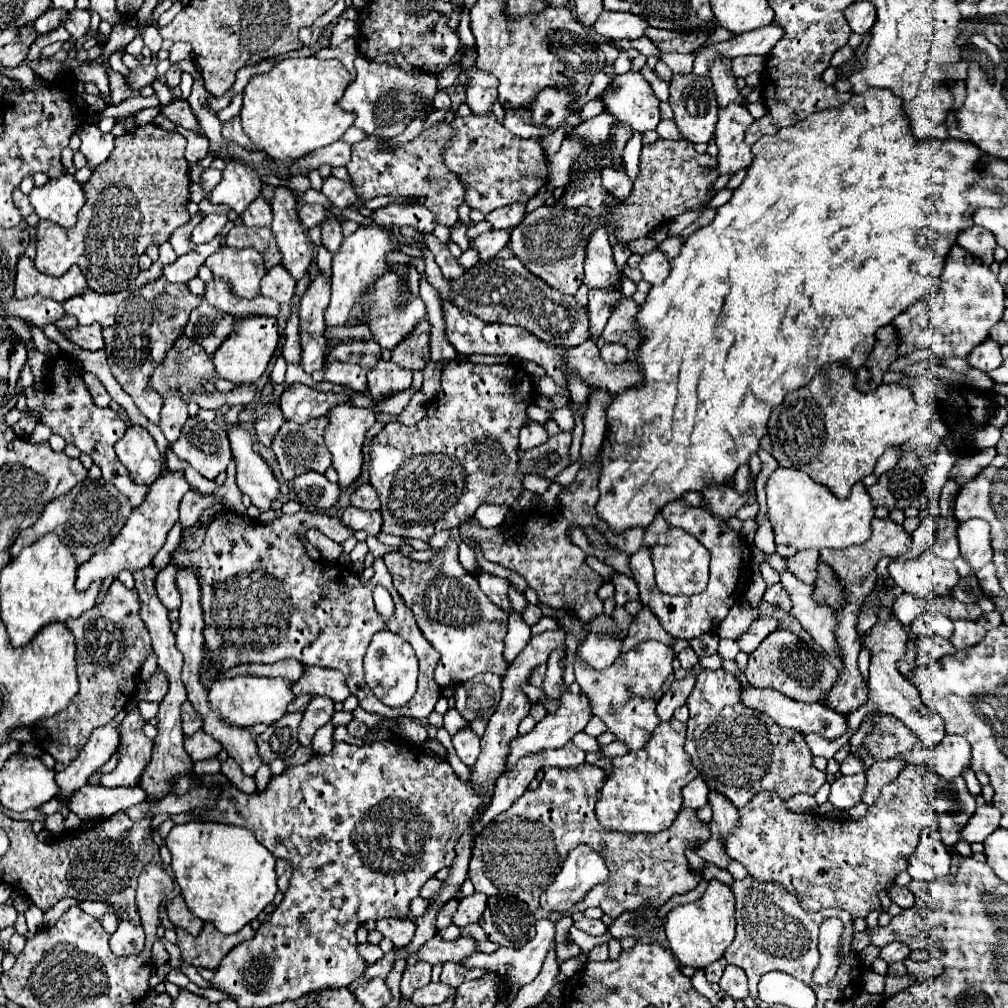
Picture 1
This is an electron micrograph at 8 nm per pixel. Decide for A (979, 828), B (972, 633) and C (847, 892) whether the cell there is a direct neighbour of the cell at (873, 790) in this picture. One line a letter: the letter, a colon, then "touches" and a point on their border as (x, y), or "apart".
A: apart
B: apart
C: touches (887, 784)

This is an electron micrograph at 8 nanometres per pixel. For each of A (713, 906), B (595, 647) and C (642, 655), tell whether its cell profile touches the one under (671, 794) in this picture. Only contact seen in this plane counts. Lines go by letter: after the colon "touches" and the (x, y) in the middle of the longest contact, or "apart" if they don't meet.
A: apart
B: apart
C: touches (647, 741)

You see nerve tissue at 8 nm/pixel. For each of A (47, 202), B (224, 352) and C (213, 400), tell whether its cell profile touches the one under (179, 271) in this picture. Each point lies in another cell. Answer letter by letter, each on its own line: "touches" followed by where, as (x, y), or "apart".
A: apart
B: apart
C: apart

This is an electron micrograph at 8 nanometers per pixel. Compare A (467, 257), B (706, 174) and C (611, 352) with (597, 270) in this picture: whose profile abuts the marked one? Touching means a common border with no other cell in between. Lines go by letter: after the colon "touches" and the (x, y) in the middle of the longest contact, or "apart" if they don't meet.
A: apart
B: touches (585, 249)
C: apart

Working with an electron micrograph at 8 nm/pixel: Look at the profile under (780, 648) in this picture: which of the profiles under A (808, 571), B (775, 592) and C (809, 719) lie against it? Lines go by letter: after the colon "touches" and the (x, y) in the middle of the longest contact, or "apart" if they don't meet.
A: apart
B: apart
C: touches (785, 695)

